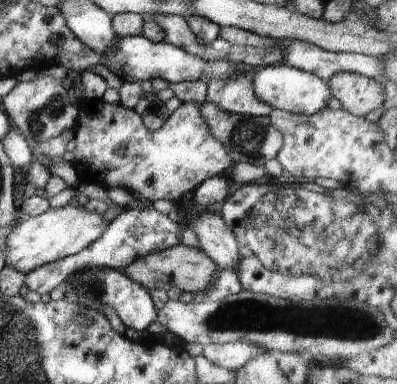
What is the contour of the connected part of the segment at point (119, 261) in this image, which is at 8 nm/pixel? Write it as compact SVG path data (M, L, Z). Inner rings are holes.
M154 208L124 209L115 219L109 221L100 237L93 241L86 249L77 254L65 257L55 262L41 265L25 274L26 287L36 293L50 293L57 285L75 271L84 268L110 268L124 272L125 269L139 257L159 252L173 245L180 244L180 227L175 215L165 215Z

